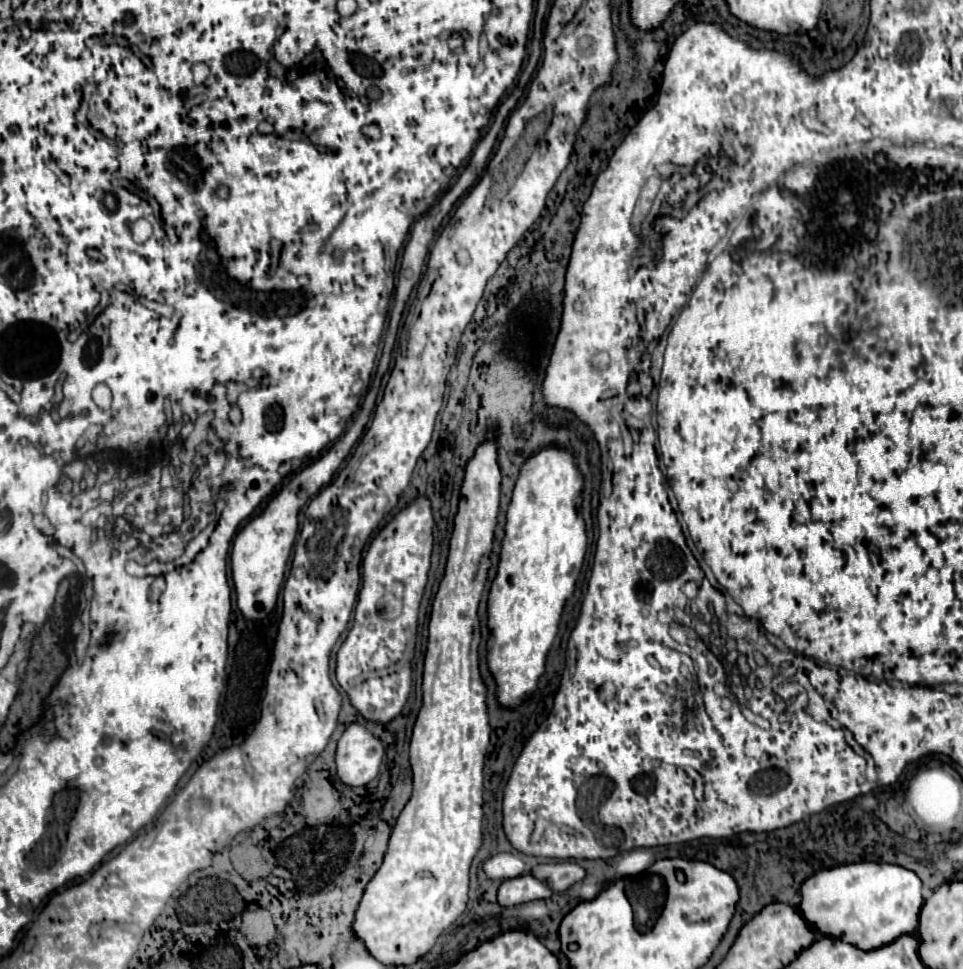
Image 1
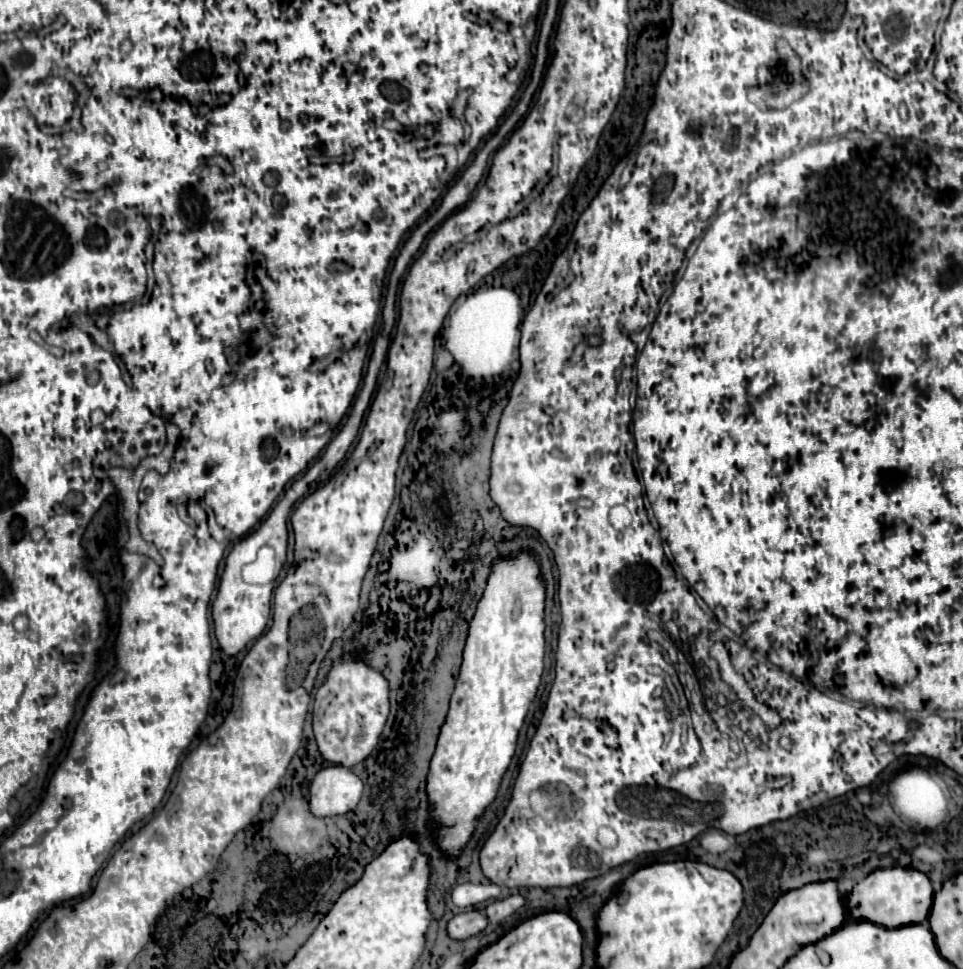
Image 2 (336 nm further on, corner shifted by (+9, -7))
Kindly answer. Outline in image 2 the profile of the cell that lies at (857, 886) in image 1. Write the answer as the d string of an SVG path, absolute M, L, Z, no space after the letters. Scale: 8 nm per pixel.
M901 866L875 870L865 880L861 880L849 892L849 898L847 898L847 910L851 918L871 920L887 928L925 922L929 916L931 904L933 904L931 880L915 868L901 868Z

